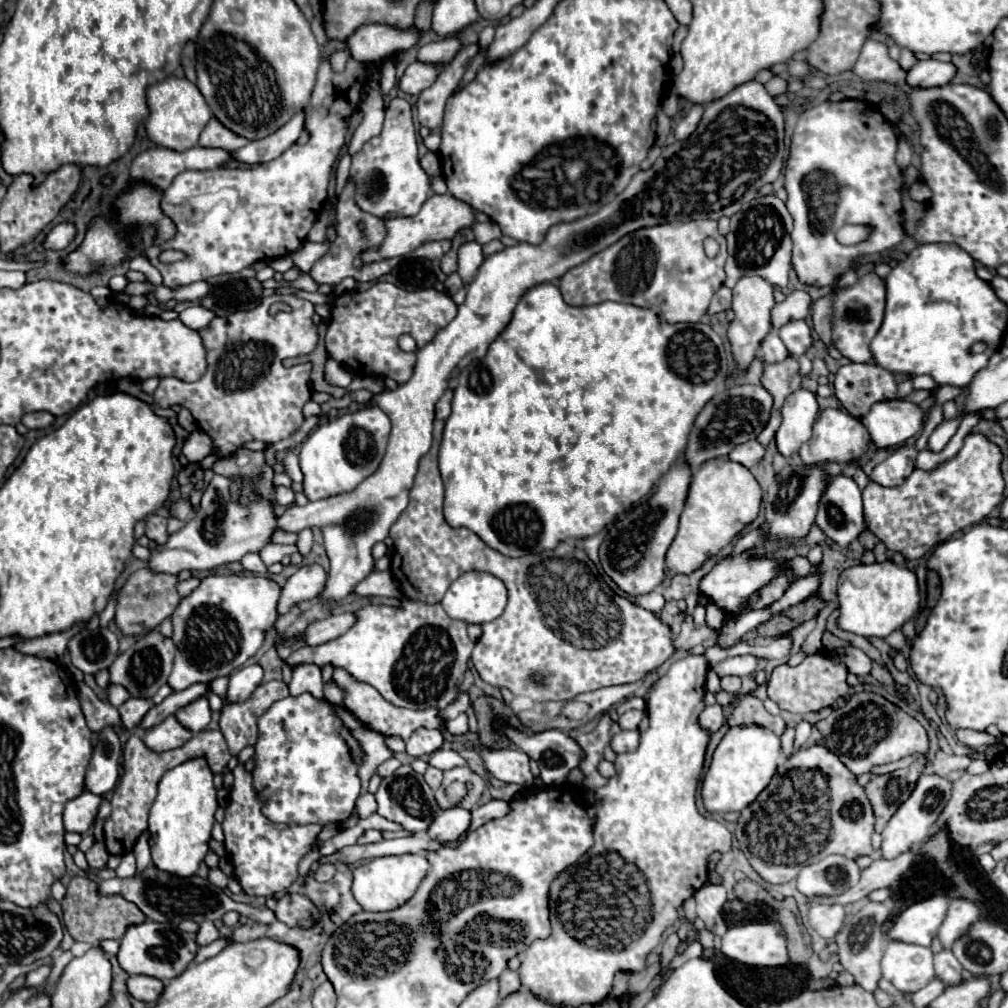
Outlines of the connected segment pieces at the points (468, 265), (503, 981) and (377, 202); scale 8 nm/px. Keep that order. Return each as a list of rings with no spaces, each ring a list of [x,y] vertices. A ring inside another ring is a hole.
[[[467,241],[459,247],[459,269],[457,273],[461,275],[463,283],[469,285],[479,269],[479,265],[483,263],[483,253],[481,253],[481,245],[477,241]]]
[[[505,969],[505,971],[499,975],[499,989],[501,989],[501,997],[511,995],[513,991],[519,991],[519,989],[521,989],[521,981],[519,981],[517,971]]]
[[[395,97],[389,101],[385,109],[383,131],[363,143],[361,151],[353,155],[349,181],[355,185],[355,203],[359,209],[381,219],[415,215],[427,197],[431,197],[429,177],[419,165],[417,157],[417,137],[411,119],[411,105],[405,99]]]

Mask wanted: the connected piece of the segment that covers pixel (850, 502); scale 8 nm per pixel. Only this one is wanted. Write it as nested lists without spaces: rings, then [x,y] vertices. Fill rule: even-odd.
[[[833,477],[829,491],[821,497],[821,507],[815,521],[821,531],[833,539],[837,545],[847,547],[863,531],[867,531],[867,521],[861,503],[861,491],[857,483],[849,477]]]

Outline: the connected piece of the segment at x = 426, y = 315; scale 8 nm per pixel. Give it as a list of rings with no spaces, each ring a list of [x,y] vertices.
[[[377,281],[367,291],[351,291],[335,297],[331,303],[331,321],[325,335],[327,351],[357,375],[391,377],[399,385],[413,375],[415,353],[399,349],[397,341],[403,333],[411,335],[419,347],[429,343],[433,335],[457,315],[457,305],[447,293],[435,289],[405,291],[393,283]]]

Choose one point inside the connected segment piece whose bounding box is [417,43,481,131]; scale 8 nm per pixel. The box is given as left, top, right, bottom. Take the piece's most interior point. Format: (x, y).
(432, 101)

